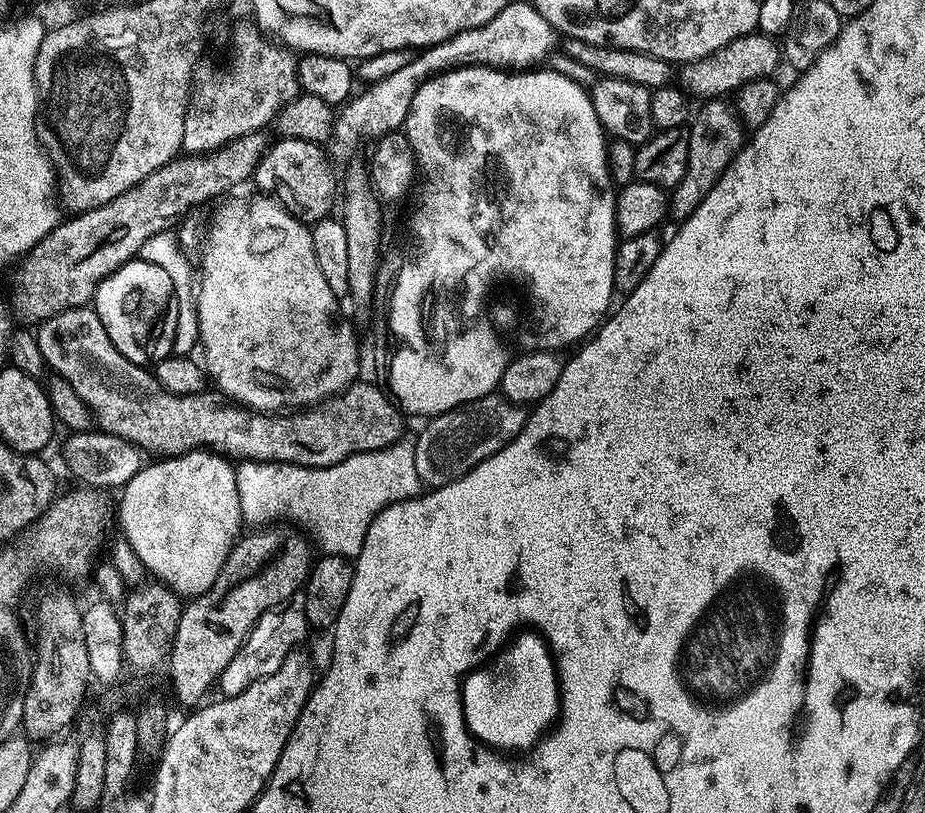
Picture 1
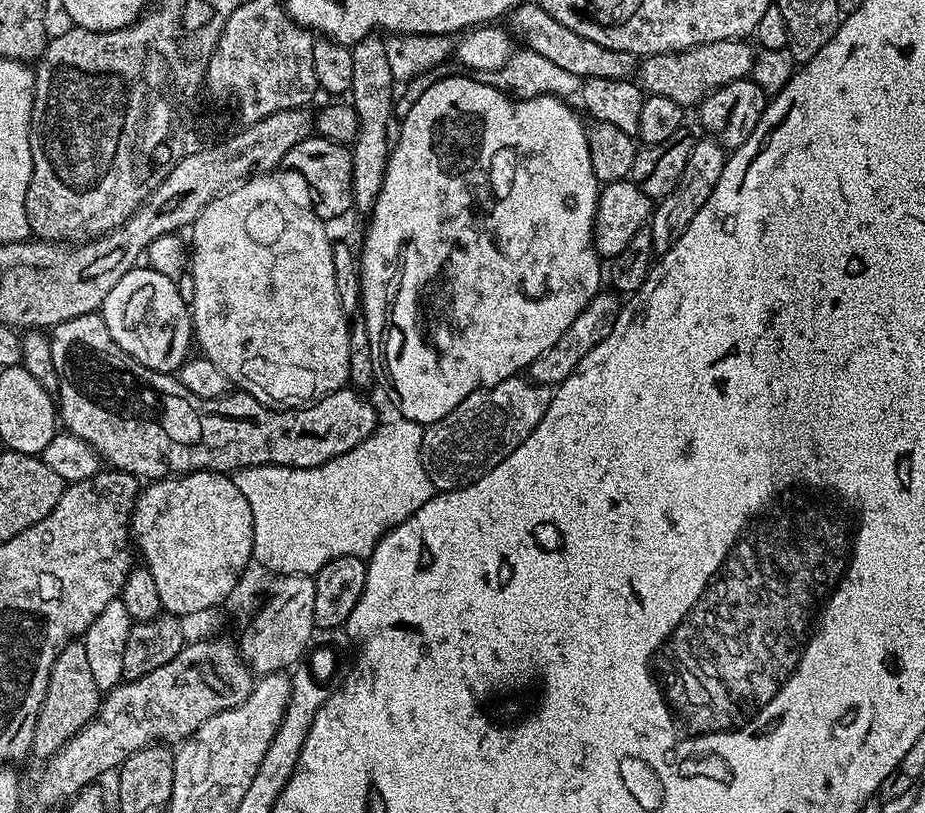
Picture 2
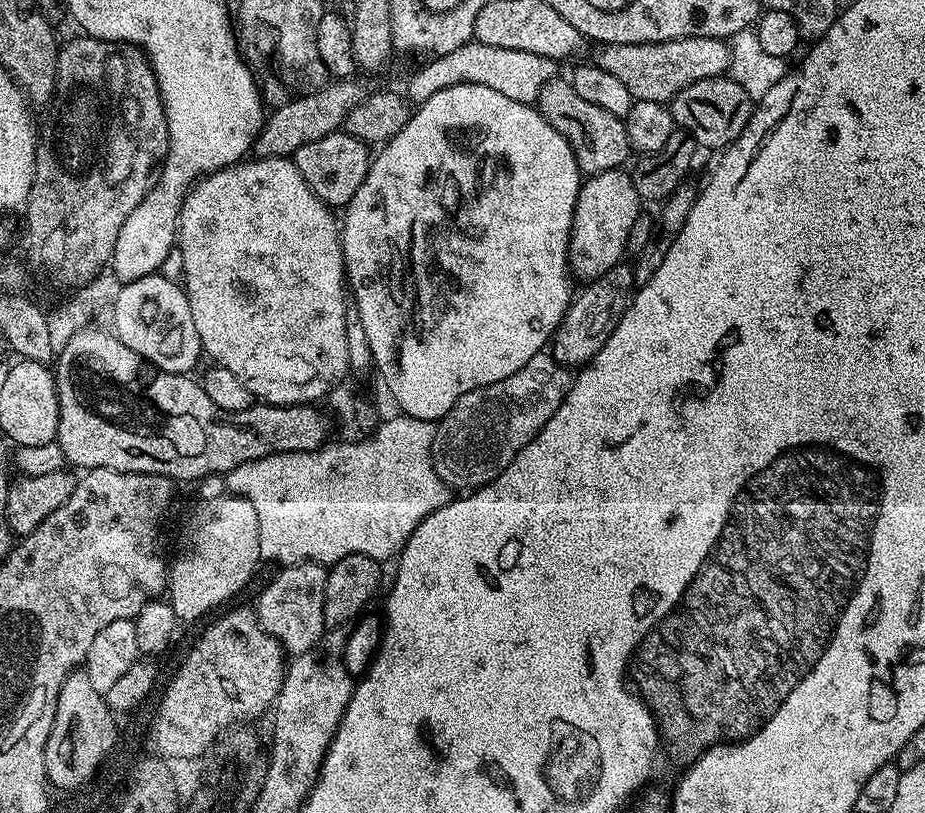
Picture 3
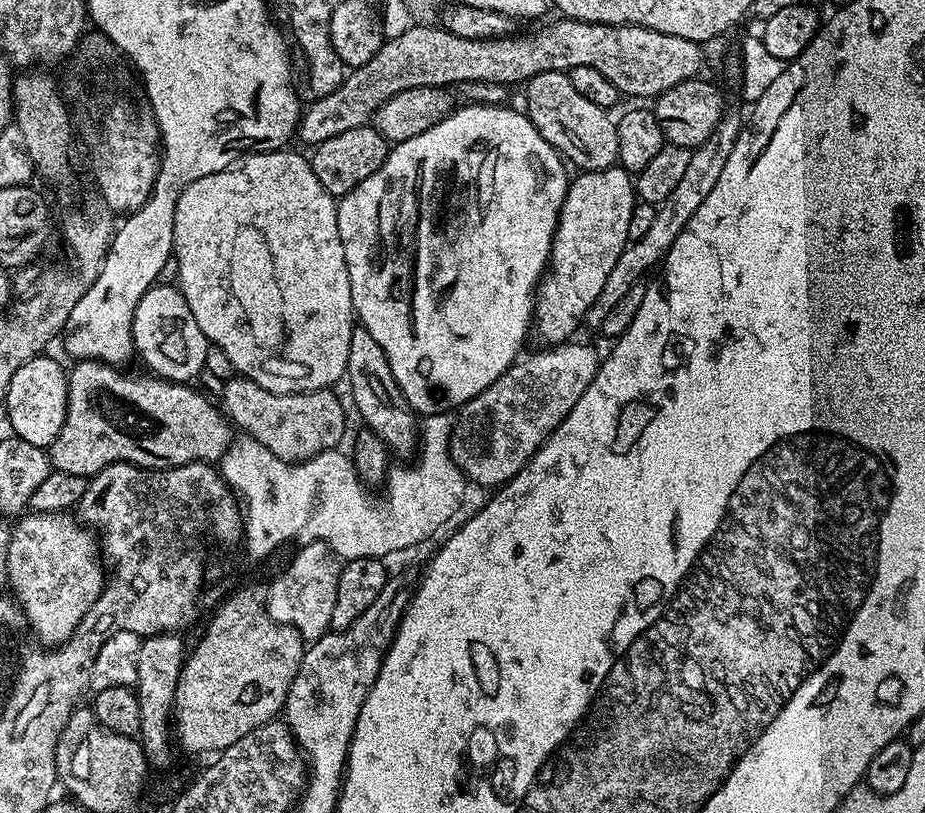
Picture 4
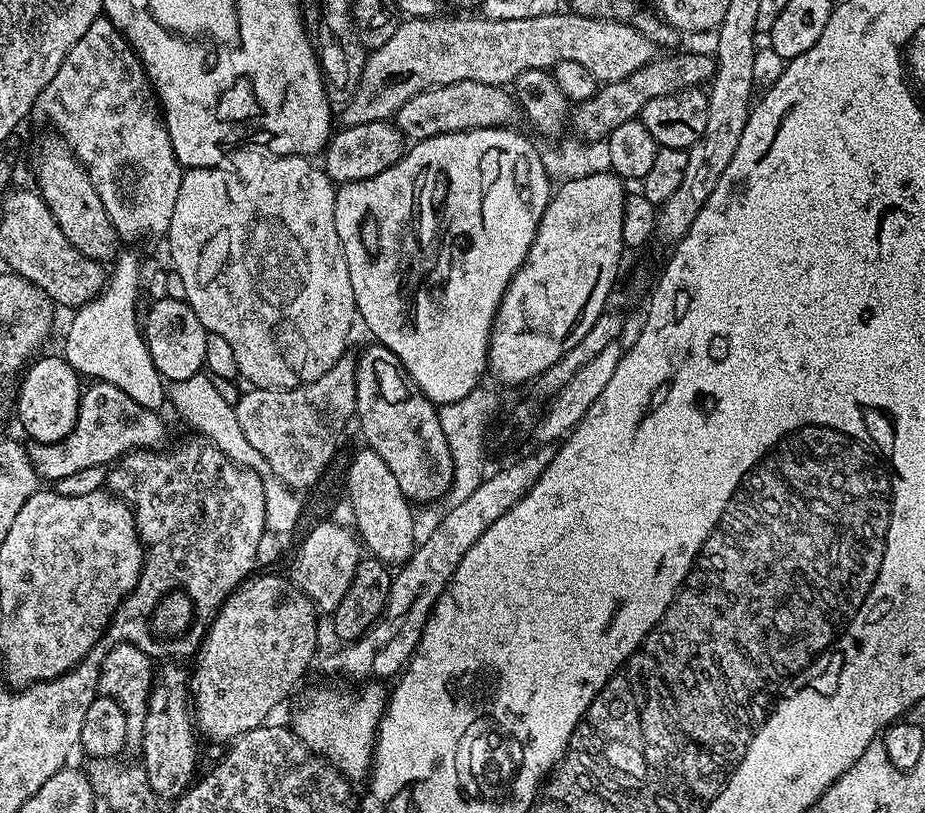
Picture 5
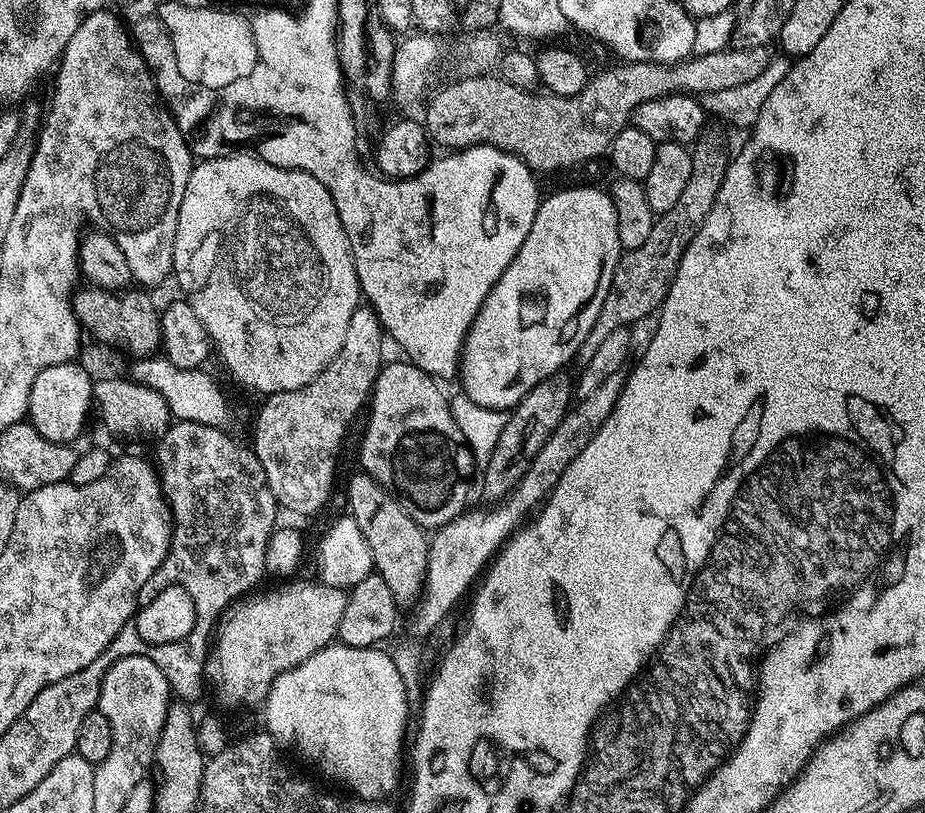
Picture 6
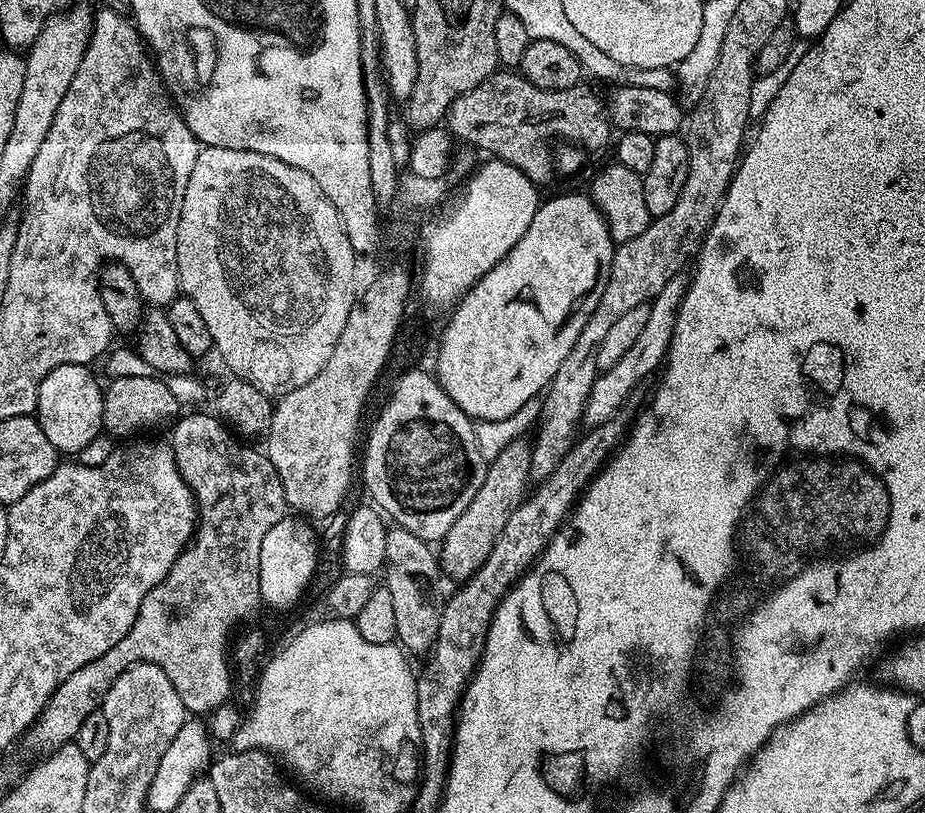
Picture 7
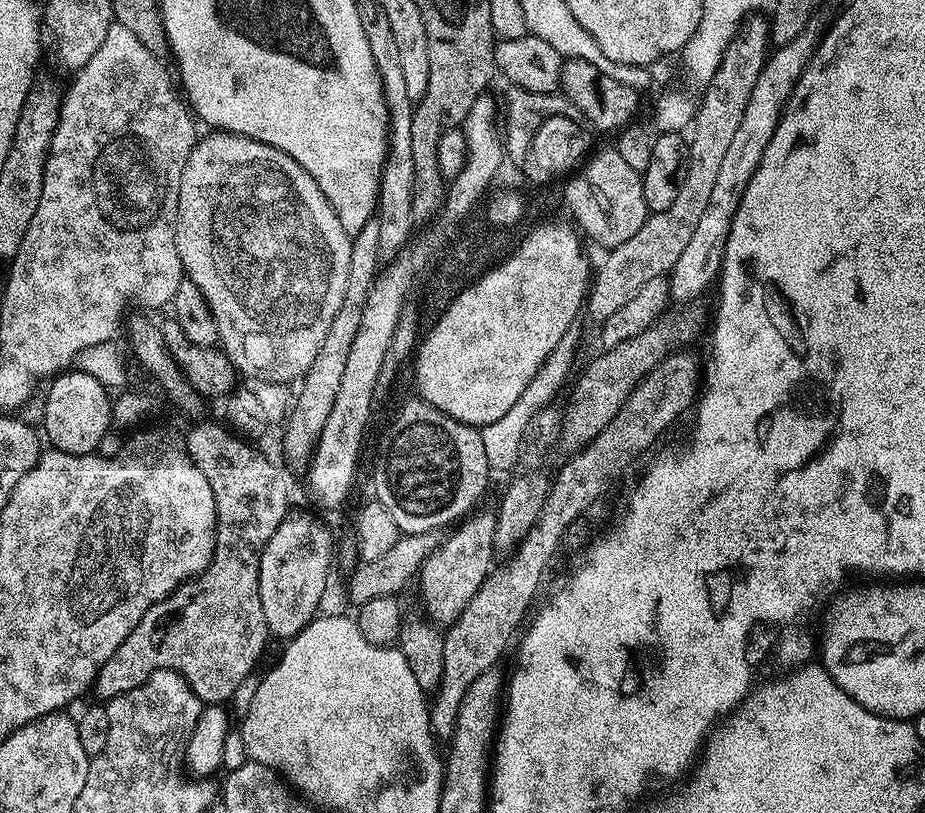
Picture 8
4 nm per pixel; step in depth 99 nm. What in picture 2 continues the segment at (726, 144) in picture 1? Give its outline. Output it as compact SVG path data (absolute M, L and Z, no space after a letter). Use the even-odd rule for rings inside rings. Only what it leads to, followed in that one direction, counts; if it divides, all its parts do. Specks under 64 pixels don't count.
M711 138L697 139L692 146L685 169L678 178L677 185L663 199L657 201L649 217L648 227L651 230L651 244L655 253L662 254L682 236L686 227L693 221L694 214L701 209L717 185L725 168L727 153L719 141Z

